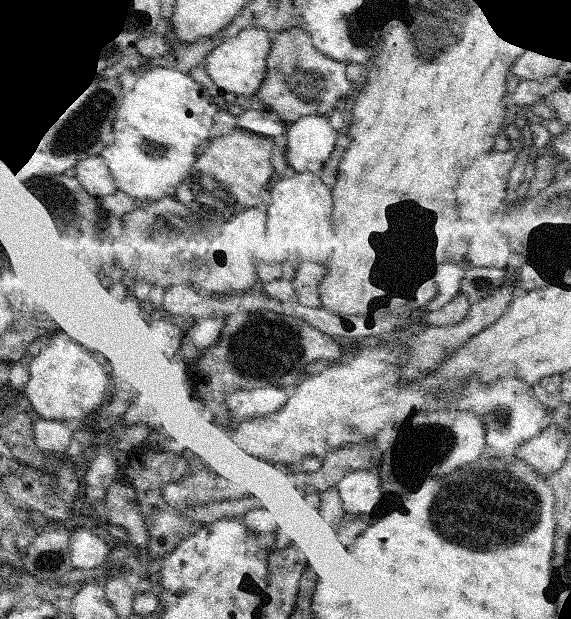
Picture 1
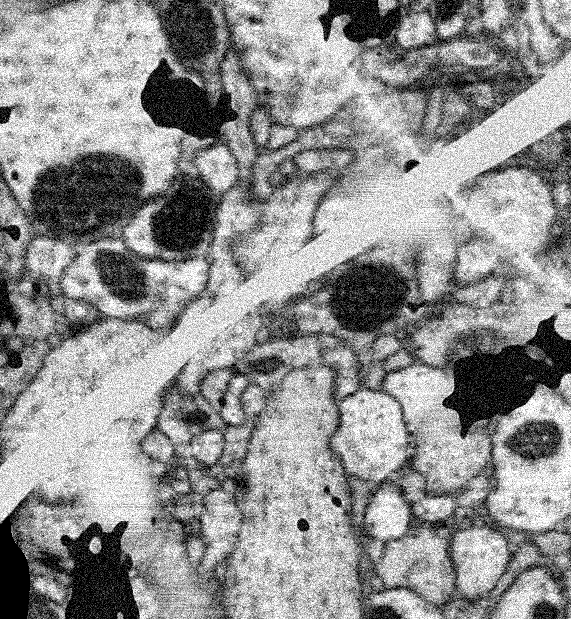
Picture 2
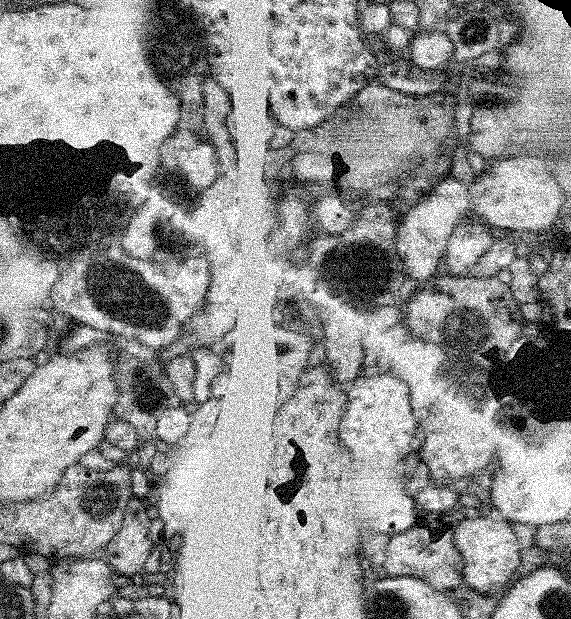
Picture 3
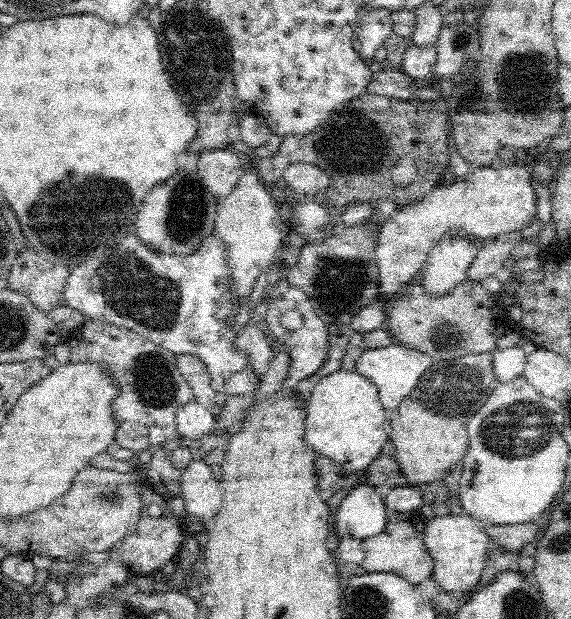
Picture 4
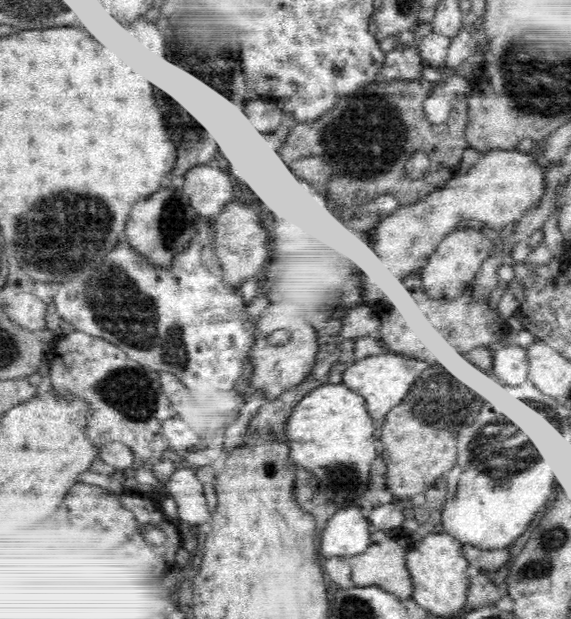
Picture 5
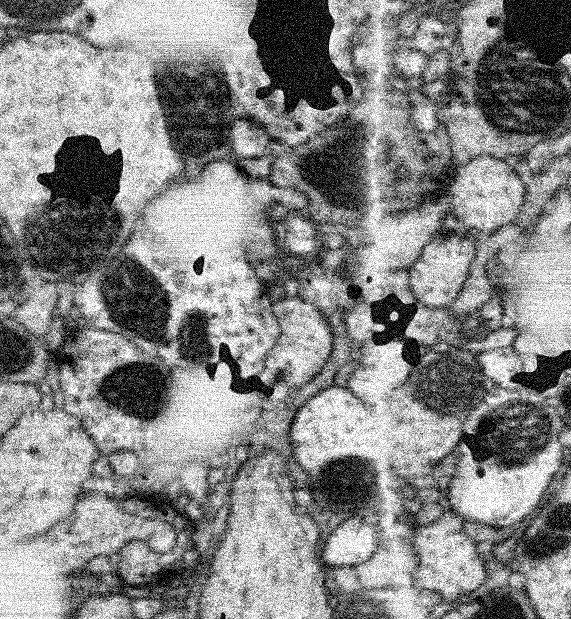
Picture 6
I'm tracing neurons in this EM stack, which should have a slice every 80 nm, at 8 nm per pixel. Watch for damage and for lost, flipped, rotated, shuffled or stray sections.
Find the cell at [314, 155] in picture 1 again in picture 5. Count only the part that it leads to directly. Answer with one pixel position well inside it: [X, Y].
[349, 533]

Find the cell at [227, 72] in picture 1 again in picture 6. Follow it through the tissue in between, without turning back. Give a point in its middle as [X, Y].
[450, 563]

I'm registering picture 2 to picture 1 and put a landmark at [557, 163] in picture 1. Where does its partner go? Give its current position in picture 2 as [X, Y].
[163, 570]

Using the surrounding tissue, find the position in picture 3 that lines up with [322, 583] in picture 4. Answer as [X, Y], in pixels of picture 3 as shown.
[344, 589]

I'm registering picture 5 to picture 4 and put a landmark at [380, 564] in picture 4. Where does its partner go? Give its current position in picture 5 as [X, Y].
[369, 576]

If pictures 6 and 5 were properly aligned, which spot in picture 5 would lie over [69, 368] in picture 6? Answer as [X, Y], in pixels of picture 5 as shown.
[56, 370]

